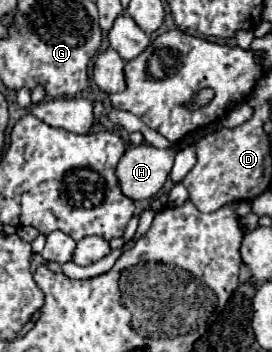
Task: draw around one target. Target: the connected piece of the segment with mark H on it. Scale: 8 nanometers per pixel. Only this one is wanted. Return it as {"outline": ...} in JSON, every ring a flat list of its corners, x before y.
{"outline":[[150,144,130,148,118,164,122,192,132,200,154,198,170,176,176,150,160,150]]}

